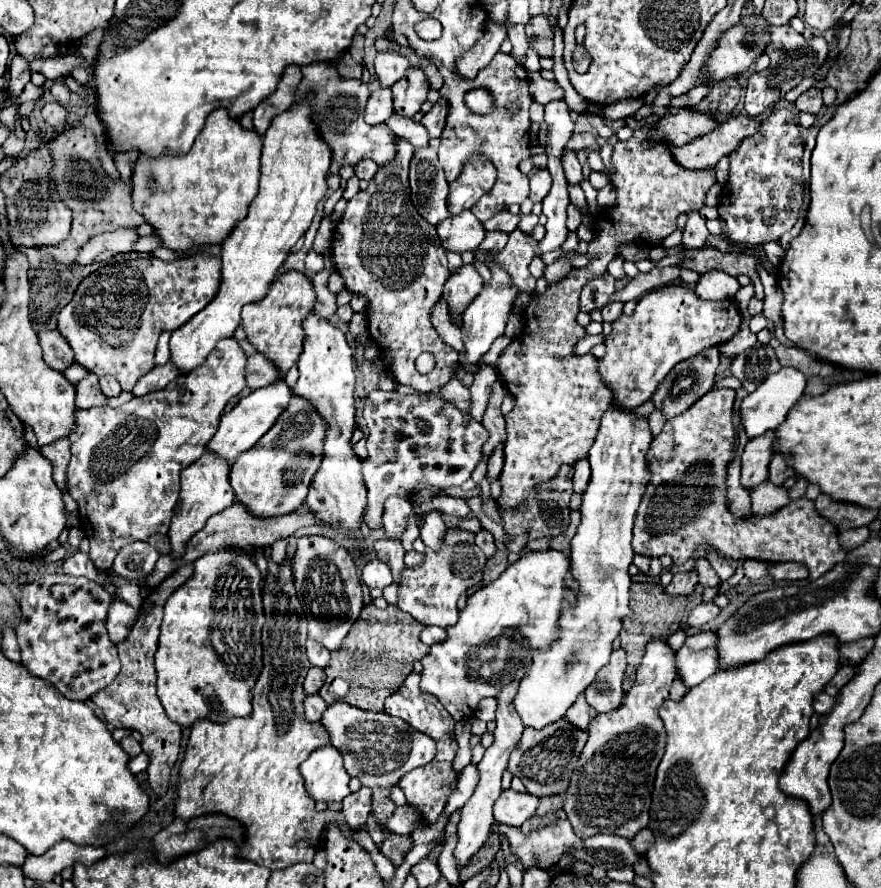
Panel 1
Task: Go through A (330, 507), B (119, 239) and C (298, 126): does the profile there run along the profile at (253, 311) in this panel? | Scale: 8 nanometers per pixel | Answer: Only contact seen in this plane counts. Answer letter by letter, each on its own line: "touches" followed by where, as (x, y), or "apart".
A: touches (304, 336)
B: apart
C: touches (260, 298)

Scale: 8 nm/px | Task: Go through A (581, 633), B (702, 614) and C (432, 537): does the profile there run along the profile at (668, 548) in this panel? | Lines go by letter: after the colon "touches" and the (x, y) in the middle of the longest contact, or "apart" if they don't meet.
A: touches (642, 494)
B: apart
C: apart

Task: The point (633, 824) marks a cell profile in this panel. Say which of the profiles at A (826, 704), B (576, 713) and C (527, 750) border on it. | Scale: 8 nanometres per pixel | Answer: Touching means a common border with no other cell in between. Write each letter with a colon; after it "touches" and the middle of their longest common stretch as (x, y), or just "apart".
A: apart
B: touches (590, 720)
C: touches (578, 760)

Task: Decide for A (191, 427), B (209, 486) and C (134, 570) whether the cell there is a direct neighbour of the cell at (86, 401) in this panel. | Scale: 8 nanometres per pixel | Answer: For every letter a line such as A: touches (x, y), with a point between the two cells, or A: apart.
A: touches (90, 407)
B: apart
C: apart

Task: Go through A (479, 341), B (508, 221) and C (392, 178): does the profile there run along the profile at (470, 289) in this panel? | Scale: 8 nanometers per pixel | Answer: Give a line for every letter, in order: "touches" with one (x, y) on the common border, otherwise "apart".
A: touches (472, 300)
B: apart
C: touches (442, 287)

